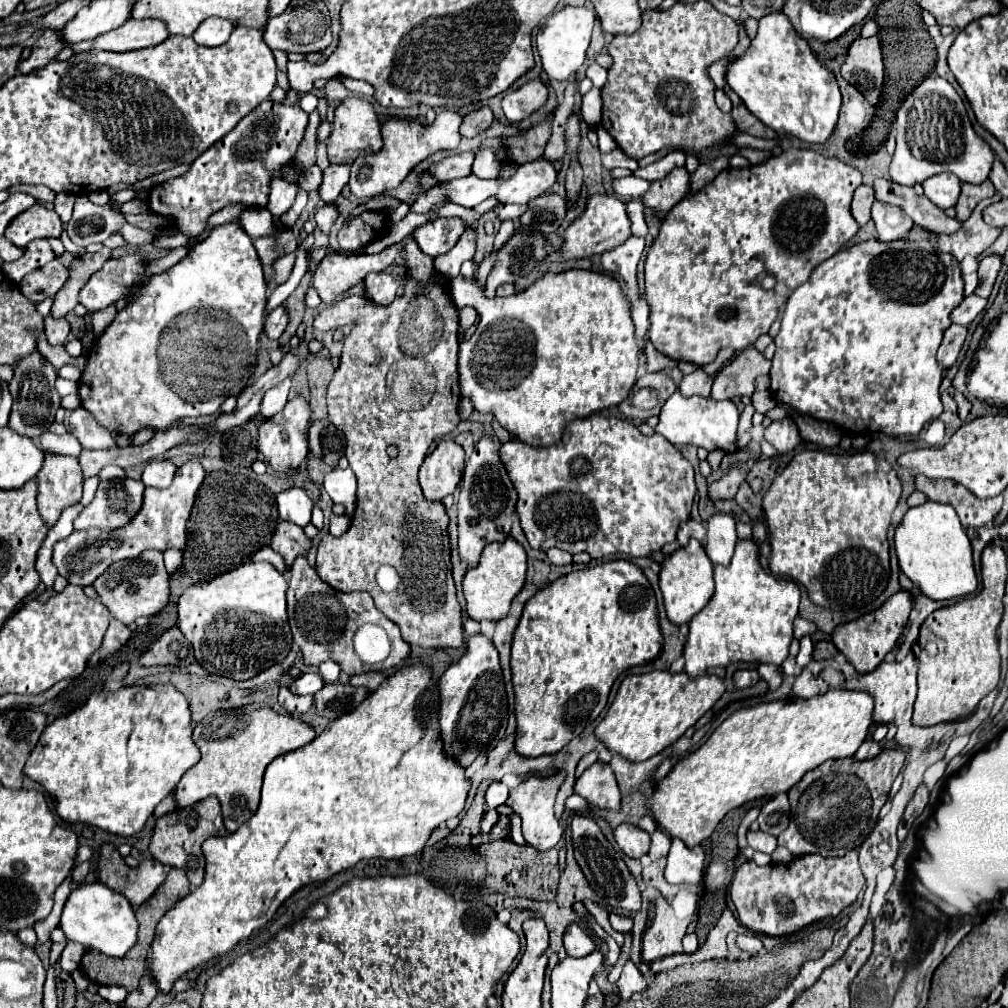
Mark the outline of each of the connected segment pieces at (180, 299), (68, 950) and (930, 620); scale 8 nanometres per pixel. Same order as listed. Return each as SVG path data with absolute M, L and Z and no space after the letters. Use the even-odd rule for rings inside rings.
M229 221L213 227L177 265L153 275L95 341L89 363L79 379L83 407L87 407L103 427L125 435L133 435L145 425L163 431L177 419L217 413L229 395L239 395L245 389L257 365L265 303L267 283L261 259L243 225Z
M67 941L63 953L61 953L61 959L59 959L59 965L63 971L75 971L79 969L81 965L81 957L85 953L85 947L81 947L81 943L73 943L73 941Z
M999 545L985 547L981 557L981 577L981 593L933 611L921 625L917 641L919 691L913 711L913 723L919 727L969 717L977 703L997 687L1001 669L997 627L1003 617L1007 579L1007 555Z

